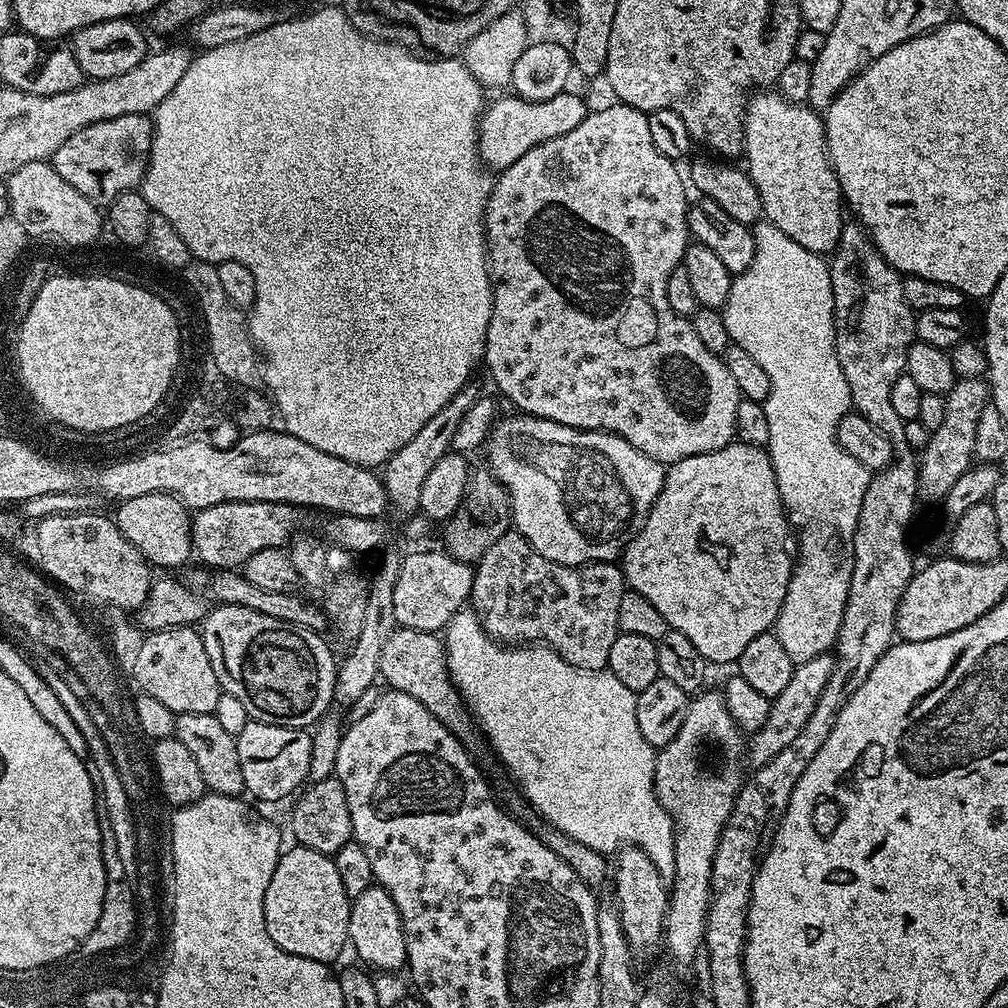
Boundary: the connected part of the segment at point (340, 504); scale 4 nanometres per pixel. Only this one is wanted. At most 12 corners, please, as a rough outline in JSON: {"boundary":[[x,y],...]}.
{"boundary":[[283,430],[155,450],[94,484],[189,510],[257,500],[383,517],[371,468]]}

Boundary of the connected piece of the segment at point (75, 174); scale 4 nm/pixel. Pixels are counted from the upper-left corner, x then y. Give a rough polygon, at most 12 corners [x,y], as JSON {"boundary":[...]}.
{"boundary":[[145,114],[106,118],[52,155],[98,206],[141,187],[152,153]]}

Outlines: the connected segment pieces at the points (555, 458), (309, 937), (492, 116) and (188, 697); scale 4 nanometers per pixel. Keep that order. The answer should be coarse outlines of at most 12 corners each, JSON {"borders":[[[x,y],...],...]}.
{"borders":[[[497,419],[491,475],[550,562],[619,561],[665,465],[609,432]],[[281,851],[264,899],[279,948],[323,964],[349,947],[333,857]],[[572,90],[500,96],[480,113],[480,159],[503,170],[589,114]],[[192,626],[148,632],[130,676],[177,714],[222,691]]]}

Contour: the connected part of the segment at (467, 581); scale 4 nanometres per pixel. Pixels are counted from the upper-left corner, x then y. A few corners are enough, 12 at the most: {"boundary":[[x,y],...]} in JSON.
{"boundary":[[412,552],[394,582],[394,618],[439,633],[469,603],[471,564]]}

